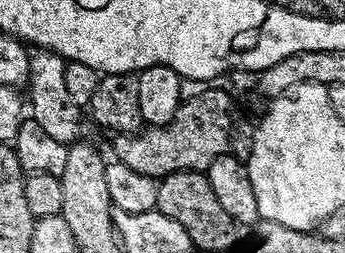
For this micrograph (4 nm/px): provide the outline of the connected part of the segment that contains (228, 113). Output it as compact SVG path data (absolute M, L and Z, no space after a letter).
M219 86L186 97L168 124L152 124L137 132L116 135L114 159L131 170L156 178L174 172L206 173L207 168L222 156L246 161L251 153L253 124L247 121L246 114L235 105L229 93L215 87Z

